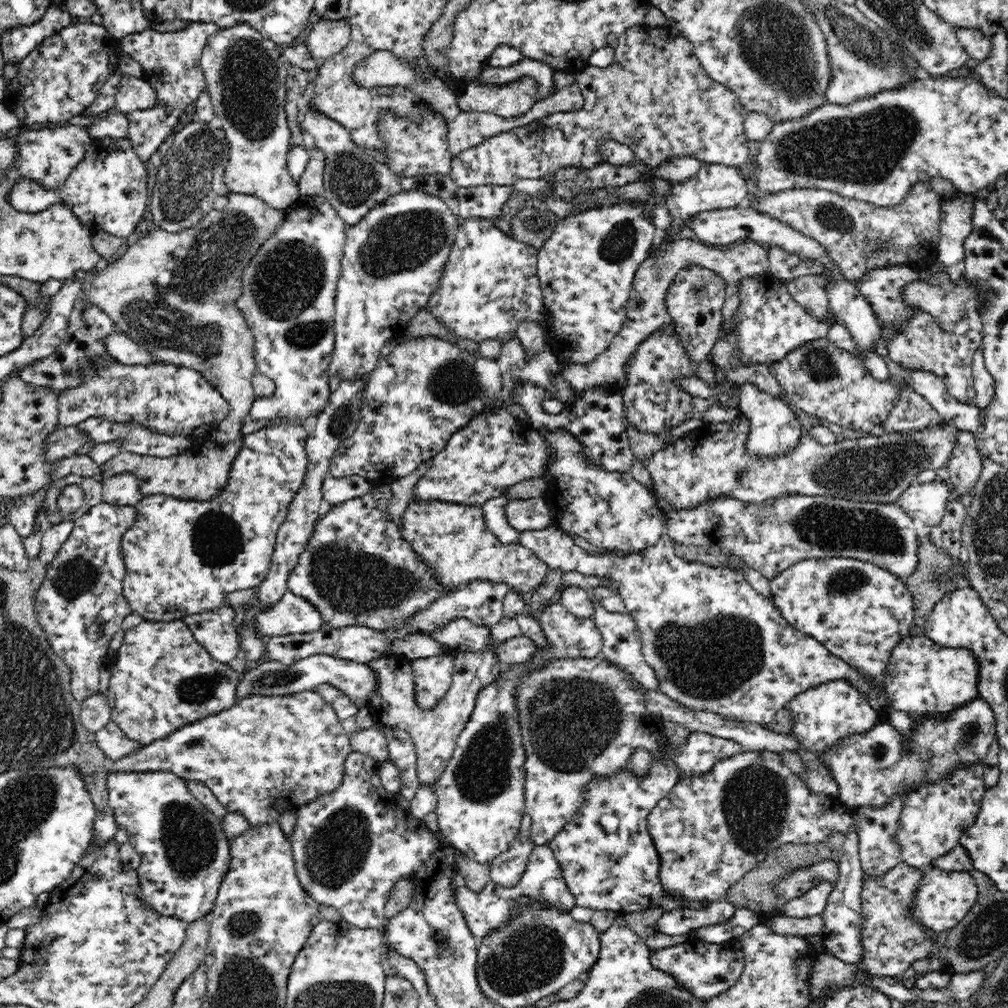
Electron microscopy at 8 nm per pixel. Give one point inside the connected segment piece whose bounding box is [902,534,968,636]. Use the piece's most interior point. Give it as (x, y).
(937, 574)

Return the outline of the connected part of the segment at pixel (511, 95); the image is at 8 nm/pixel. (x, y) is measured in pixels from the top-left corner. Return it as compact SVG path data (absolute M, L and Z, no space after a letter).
M530 78L506 87L481 86L476 79L462 94L456 94L456 103L464 112L489 112L508 119L524 116L536 101L537 84Z

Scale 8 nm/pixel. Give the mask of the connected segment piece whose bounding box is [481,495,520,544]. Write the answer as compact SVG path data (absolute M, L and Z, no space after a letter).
M500 496L488 500L481 506L483 517L487 527L502 541L504 544L519 543L519 534L515 528L509 526L508 519L504 512L504 506L510 499L506 496Z

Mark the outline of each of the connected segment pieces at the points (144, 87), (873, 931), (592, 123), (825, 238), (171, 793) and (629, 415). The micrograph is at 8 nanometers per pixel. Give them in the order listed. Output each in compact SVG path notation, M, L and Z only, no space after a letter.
M122 74L115 107L121 113L146 110L157 105L156 91L143 78Z
M904 862L896 864L880 879L866 877L861 890L861 960L857 962L858 976L848 986L854 987L864 979L899 978L911 972L911 966L922 958L930 957L936 939L925 934L908 909L913 900L913 892L920 884L923 870L918 870Z
M647 25L626 29L614 46L614 60L606 68L588 65L575 75L584 104L570 112L555 112L543 119L491 136L475 147L464 149L452 158L451 179L462 188L493 185L512 186L520 178L546 178L557 169L578 165L589 169L602 164L599 146L605 140L618 141L632 149L635 158L651 168L671 163L672 159L692 157L704 164L737 167L748 160L748 139L743 127L748 112L732 89L708 76L696 58L693 44L681 34L665 27Z
M928 179L918 180L900 203L888 208L820 188L780 191L756 198L754 202L745 202L744 205L766 213L820 242L846 279L855 282L875 267L908 266L920 271L936 263L942 201L942 196L930 187Z
M119 772L118 774L110 774L106 776L106 784L108 787L108 804L114 813L117 826L125 831L129 836L129 844L132 844L133 851L140 856L140 867L137 869L137 879L140 884L137 889L138 903L148 911L156 913L162 917L176 917L185 923L198 922L200 919L208 918L210 912L214 909L215 901L219 895L220 887L223 885L224 878L231 868L231 840L228 840L222 827L223 820L216 817L214 813L206 809L196 797L188 789L186 780L178 777L172 772Z
M666 325L656 332L652 332L642 344L632 352L632 359L626 365L627 384L623 389L624 418L628 419L632 427L638 431L659 435L664 430L672 430L688 420L698 419L703 412L712 406L710 400L690 397L684 393L676 380L678 378L692 378L696 376L698 365L690 363L685 356L680 339Z

